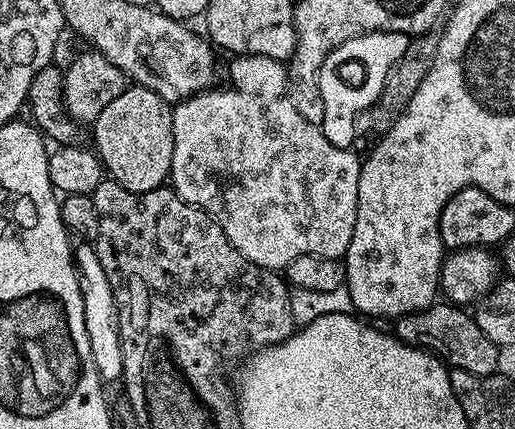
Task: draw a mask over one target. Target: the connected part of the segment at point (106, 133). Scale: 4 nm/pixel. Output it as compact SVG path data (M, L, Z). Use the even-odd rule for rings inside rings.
M129 86L122 94L118 94L118 98L114 98L114 102L110 102L110 106L106 106L106 110L102 110L102 114L98 114L98 118L91 125L92 136L96 139L94 151L100 157L105 173L126 190L131 192L154 190L169 179L174 158L172 109L173 105L167 104L161 96L154 94L154 90Z

